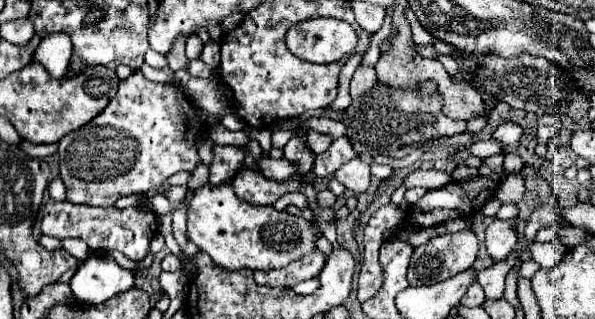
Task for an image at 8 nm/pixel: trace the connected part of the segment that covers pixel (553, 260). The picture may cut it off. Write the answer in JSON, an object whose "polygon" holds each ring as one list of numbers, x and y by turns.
{"polygon":[[557,240,557,242,533,242,531,244,531,260,535,260,541,268,553,268,561,258,565,256,567,248]]}

